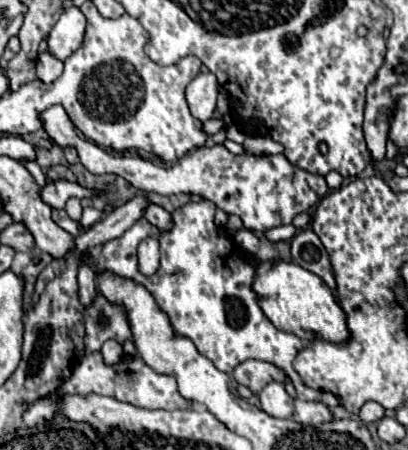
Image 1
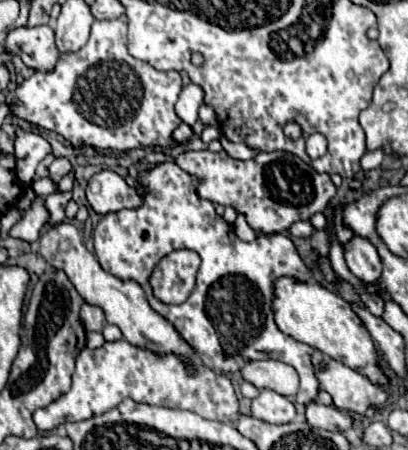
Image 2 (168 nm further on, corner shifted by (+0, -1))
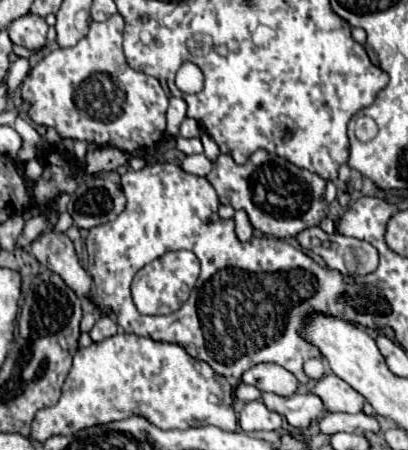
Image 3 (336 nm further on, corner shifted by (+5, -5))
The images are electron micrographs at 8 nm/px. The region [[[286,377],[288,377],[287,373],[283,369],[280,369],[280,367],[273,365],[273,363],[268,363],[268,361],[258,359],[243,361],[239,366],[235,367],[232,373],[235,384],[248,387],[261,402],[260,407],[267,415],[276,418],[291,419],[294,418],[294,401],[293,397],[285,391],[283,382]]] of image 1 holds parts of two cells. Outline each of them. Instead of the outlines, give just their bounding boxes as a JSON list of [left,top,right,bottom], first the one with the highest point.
[[232,359,287,395],[255,382,294,418]]

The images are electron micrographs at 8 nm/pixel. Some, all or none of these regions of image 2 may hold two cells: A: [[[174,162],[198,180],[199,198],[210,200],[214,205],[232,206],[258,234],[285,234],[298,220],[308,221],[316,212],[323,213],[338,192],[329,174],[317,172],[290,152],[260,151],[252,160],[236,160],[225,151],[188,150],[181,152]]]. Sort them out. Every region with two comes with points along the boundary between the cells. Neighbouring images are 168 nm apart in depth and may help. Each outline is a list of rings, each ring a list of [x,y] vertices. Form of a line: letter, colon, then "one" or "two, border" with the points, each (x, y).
A: one

